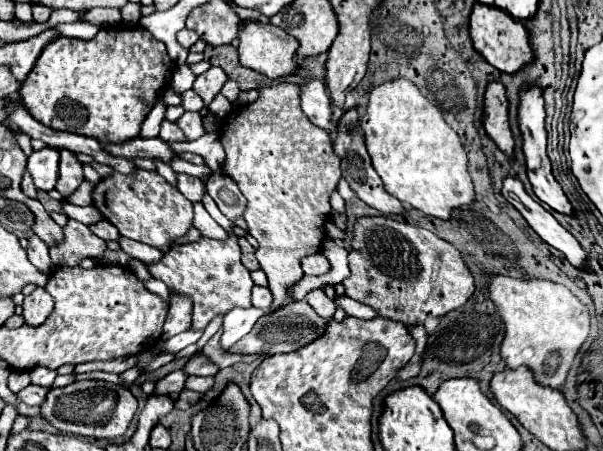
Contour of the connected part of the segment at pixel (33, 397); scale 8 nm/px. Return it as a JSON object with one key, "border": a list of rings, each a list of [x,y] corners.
{"border":[[[30,384],[30,386],[26,386],[24,390],[20,390],[18,396],[20,396],[20,400],[26,402],[28,406],[40,406],[40,404],[44,402],[44,398],[46,398],[50,389],[51,388],[44,388],[42,386],[34,386],[34,384]]]}

